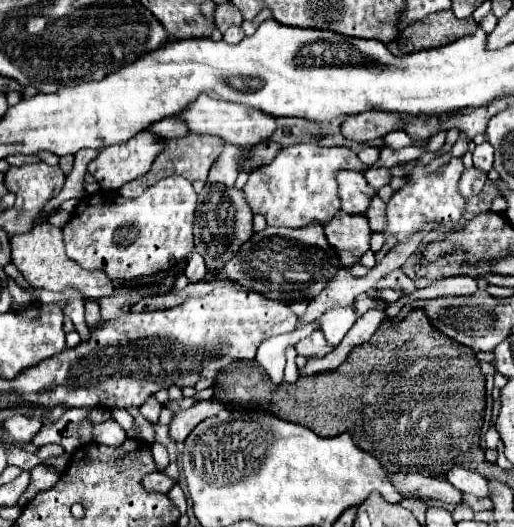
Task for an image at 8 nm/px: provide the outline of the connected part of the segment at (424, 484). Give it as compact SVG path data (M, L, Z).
M388 474L388 480L398 488L404 496L420 496L420 498L434 498L442 502L460 504L462 492L456 490L444 478L432 478L422 474Z

